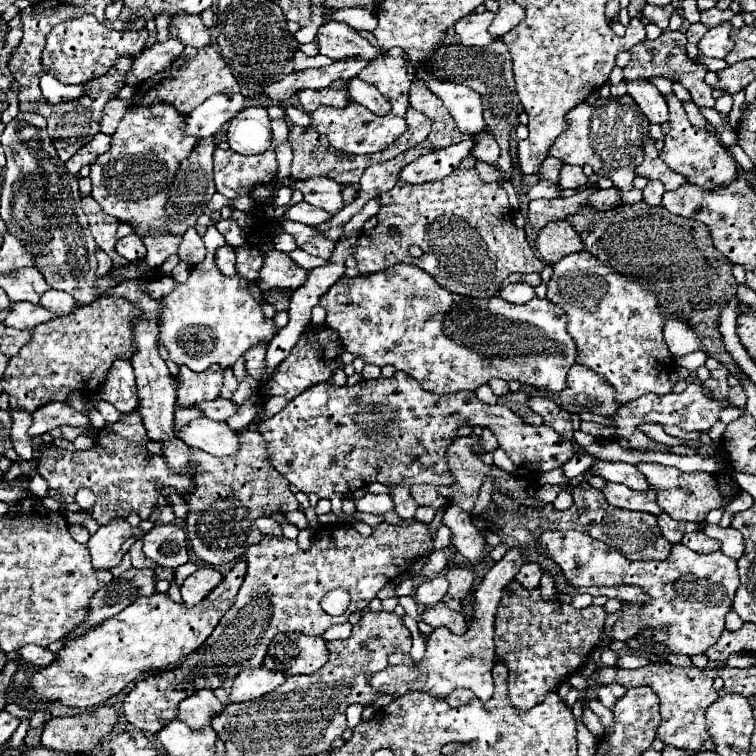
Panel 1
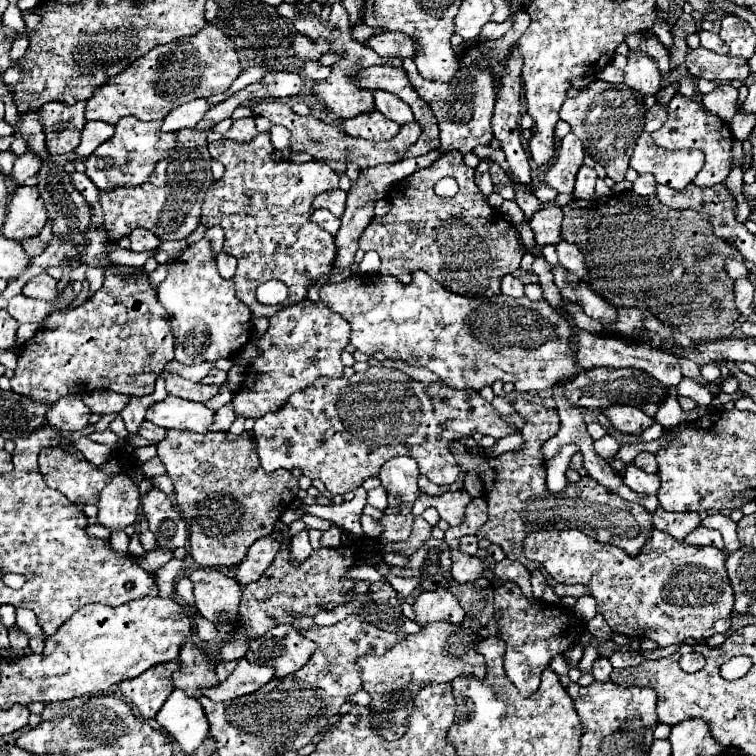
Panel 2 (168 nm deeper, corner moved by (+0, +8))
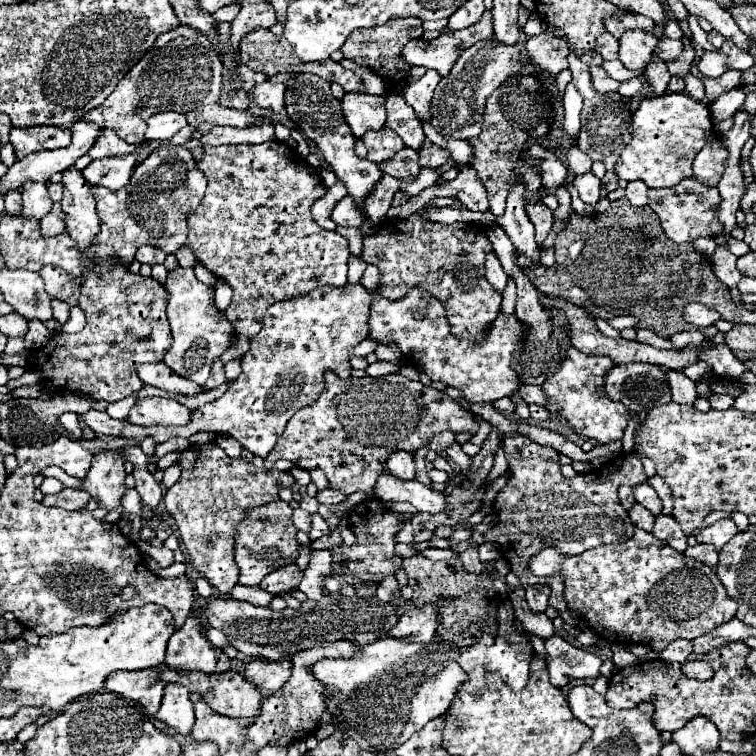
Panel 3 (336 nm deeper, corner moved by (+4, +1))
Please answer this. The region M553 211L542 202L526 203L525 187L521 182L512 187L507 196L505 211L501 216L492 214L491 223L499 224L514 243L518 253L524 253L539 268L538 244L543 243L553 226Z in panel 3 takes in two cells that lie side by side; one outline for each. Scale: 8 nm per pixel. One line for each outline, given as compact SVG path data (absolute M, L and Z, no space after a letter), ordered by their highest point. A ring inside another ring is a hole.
M521 182L512 187L507 196L505 211L501 216L492 214L491 223L499 224L514 243L518 253L524 253L532 262L532 268L539 268L540 252L535 239L534 226L525 212L525 187Z
M539 201L538 203L526 203L525 212L533 223L537 243L543 243L553 226L553 211Z

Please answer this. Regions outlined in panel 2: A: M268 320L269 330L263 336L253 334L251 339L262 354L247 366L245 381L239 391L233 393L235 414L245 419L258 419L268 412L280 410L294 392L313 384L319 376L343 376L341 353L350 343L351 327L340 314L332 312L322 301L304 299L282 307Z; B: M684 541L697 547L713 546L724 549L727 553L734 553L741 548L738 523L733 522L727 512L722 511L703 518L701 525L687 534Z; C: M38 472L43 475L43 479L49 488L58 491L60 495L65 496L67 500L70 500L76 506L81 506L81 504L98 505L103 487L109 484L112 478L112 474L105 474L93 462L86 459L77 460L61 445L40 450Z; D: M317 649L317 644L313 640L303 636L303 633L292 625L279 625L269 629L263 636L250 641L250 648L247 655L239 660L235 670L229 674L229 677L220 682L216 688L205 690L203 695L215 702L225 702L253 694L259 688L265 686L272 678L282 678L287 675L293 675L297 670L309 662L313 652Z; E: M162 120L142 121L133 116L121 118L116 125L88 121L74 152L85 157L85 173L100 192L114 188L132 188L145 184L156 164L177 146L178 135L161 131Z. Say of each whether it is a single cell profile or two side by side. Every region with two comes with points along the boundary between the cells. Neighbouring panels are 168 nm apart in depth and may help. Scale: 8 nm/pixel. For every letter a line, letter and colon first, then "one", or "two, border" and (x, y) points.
A: one
B: two, border (701, 525), (716, 529), (721, 535), (724, 548)
C: one
D: two, border (244, 658), (270, 666), (275, 676)
E: two, border (114, 125), (112, 135), (85, 158)

